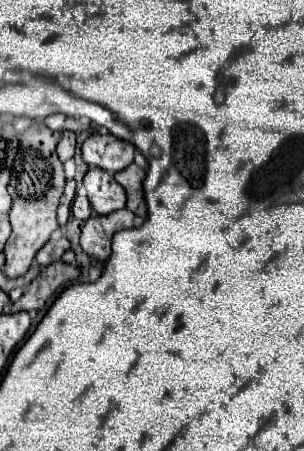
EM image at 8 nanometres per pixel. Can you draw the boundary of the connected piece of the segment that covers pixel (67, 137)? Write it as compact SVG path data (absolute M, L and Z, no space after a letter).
M64 131L62 139L58 143L58 157L60 161L66 161L74 155L74 147L76 147L76 135L72 131Z

